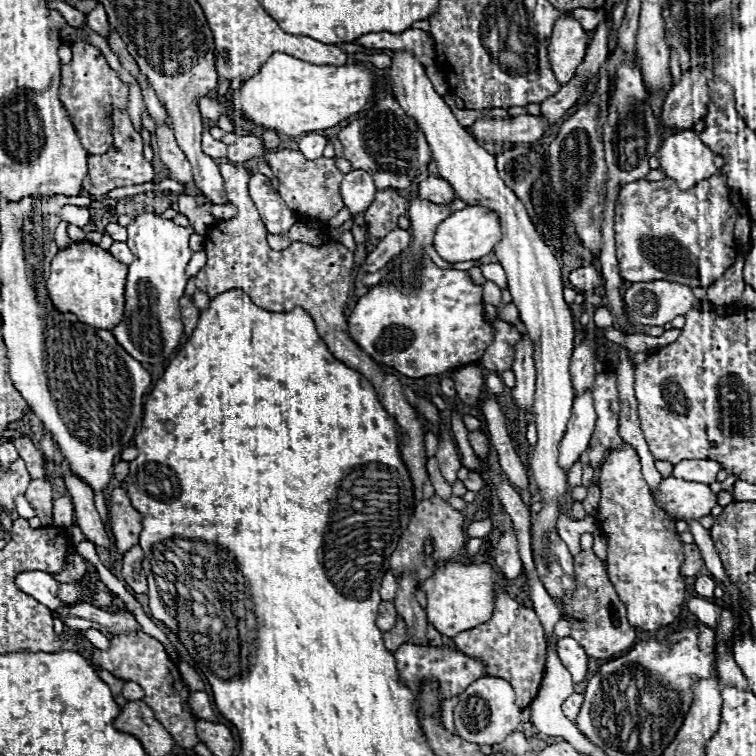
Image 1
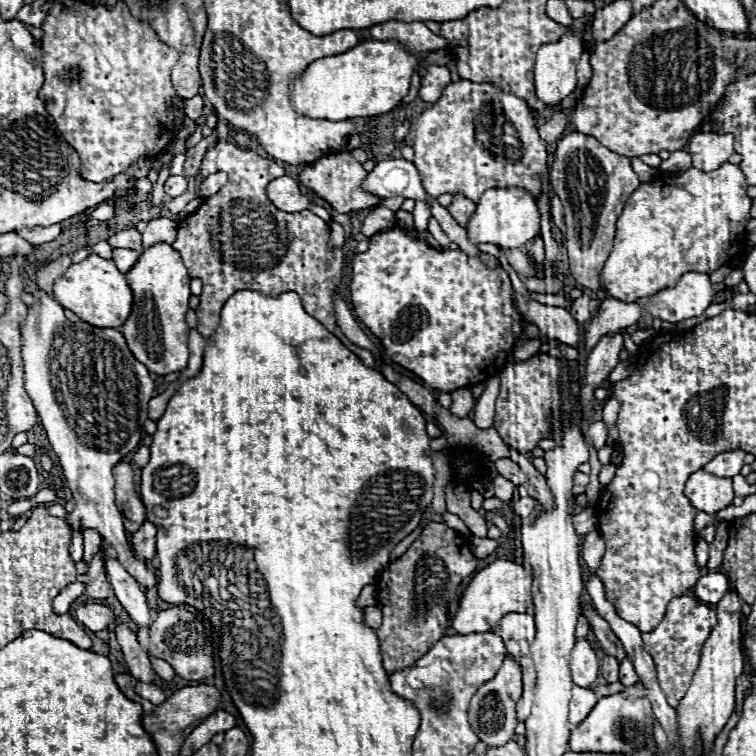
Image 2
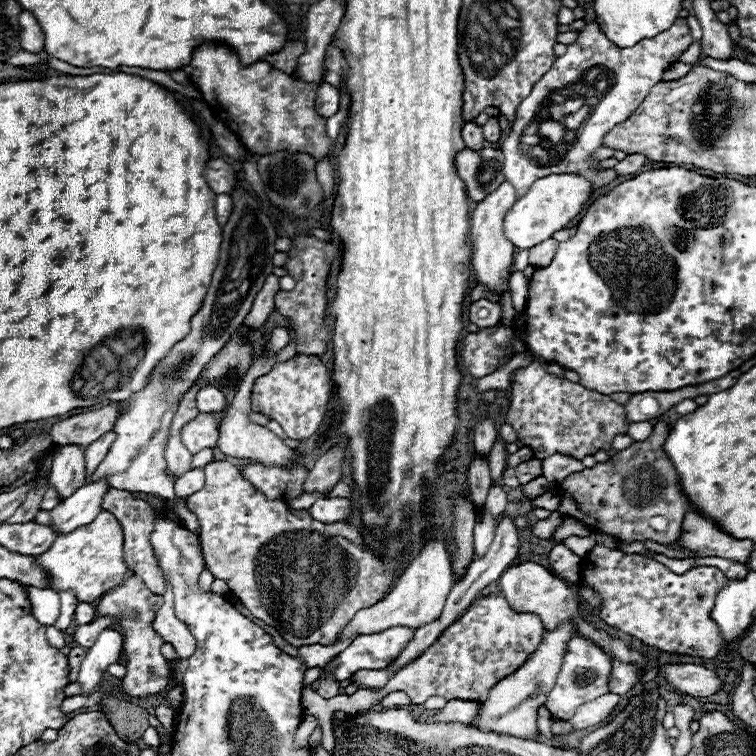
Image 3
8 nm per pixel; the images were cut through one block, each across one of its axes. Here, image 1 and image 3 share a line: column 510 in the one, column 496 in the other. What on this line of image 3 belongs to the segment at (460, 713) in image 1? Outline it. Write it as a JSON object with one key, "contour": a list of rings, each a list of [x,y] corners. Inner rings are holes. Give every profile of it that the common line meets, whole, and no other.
{"contour":[[[566,620],[556,630],[548,632],[542,638],[538,650],[528,658],[528,662],[524,666],[520,666],[520,670],[516,670],[508,678],[500,680],[490,690],[490,696],[486,702],[478,702],[482,714],[480,714],[480,718],[476,718],[472,722],[472,726],[480,728],[480,730],[496,732],[496,734],[508,734],[508,736],[524,738],[524,740],[532,740],[534,736],[538,736],[538,726],[536,726],[538,712],[536,710],[538,710],[538,706],[546,704],[546,696],[554,688],[556,676],[562,668],[568,640],[574,634],[576,634],[576,626],[572,624],[572,620]]]}

